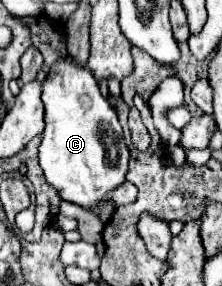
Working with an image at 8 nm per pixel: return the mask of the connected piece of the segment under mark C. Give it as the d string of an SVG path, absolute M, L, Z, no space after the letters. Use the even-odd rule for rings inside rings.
M62 55L56 61L56 65L48 67L42 101L46 107L46 115L44 115L46 129L42 133L42 145L40 145L40 167L44 169L46 181L58 191L62 199L70 203L82 205L86 209L100 205L108 191L124 183L130 161L130 149L124 143L122 127L114 107L100 93L98 81L90 73L90 69L86 65L76 65L68 55Z

